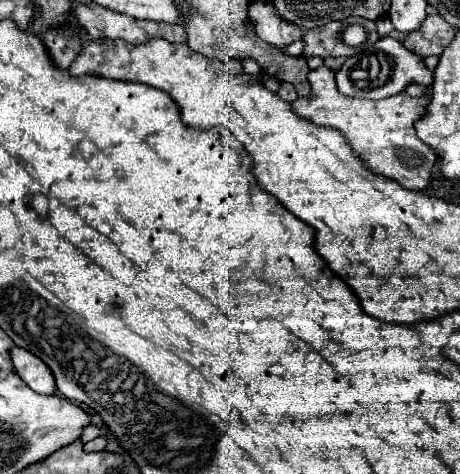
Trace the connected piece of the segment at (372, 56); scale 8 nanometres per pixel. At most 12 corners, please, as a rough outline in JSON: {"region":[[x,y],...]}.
{"region":[[383,37],[345,59],[343,95],[385,99],[431,85],[431,71]]}

